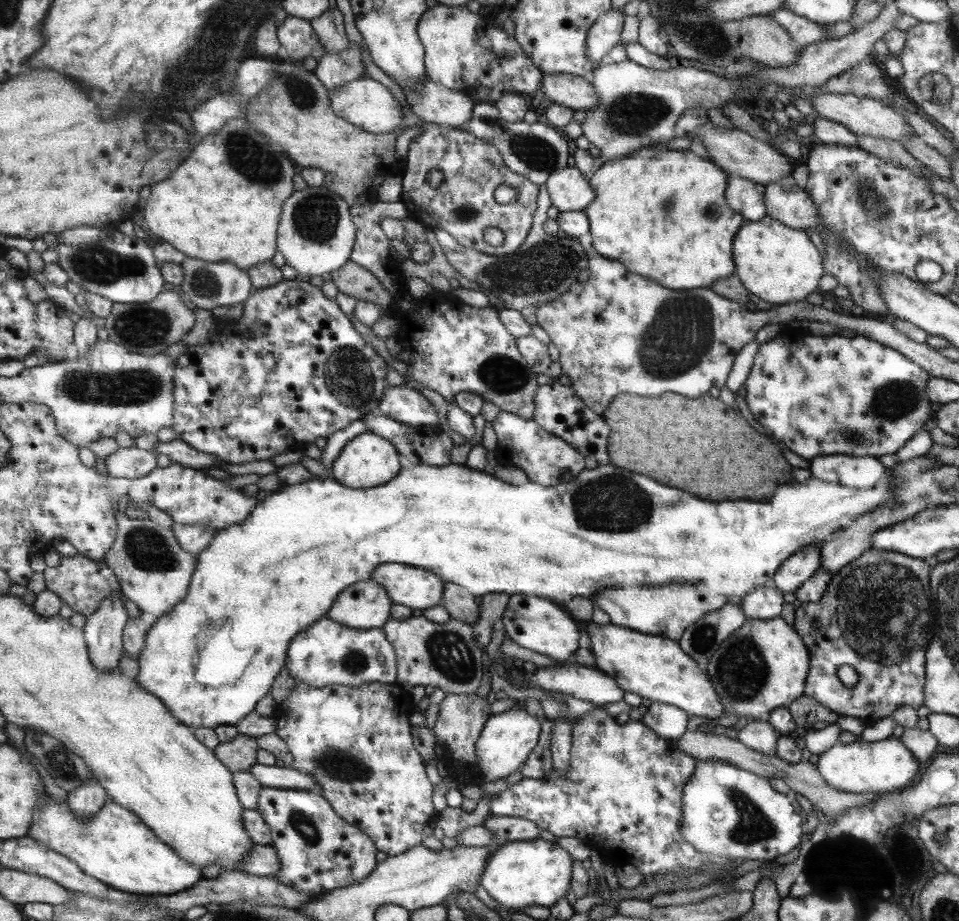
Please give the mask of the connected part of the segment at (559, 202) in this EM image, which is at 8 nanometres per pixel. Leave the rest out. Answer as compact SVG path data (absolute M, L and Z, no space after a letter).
M565 167L549 174L544 186L551 205L559 212L584 212L596 197L591 184L576 167Z

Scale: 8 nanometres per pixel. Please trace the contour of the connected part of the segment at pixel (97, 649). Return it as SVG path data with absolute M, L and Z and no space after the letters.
M110 594L101 608L88 617L84 626L93 663L99 671L113 673L125 654L124 630L128 622L123 594Z

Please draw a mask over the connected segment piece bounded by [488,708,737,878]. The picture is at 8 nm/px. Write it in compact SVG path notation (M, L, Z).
M597 708L591 712L587 712L587 714L577 718L575 721L571 733L570 765L567 772L560 774L556 772L556 770L550 770L545 777L541 779L522 778L513 786L509 786L507 790L499 791L498 794L491 794L488 800L489 814L504 817L514 816L529 820L540 830L547 830L547 832L551 832L551 834L556 837L572 836L573 838L579 838L591 851L598 852L602 856L603 861L607 862L607 864L611 864L613 868L615 866L631 864L631 866L637 868L643 878L645 875L652 875L652 873L668 873L670 871L685 876L688 874L689 869L701 868L701 866L709 866L711 870L717 873L727 872L734 869L734 866L737 864L736 861L732 862L724 856L713 856L712 854L697 852L695 847L684 841L683 834L679 832L680 816L683 814L684 786L687 785L692 778L691 774L693 774L695 770L696 761L697 760L694 759L692 755L686 755L684 751L677 750L677 747L673 746L672 743L649 730L649 728L645 727L645 724L641 723L634 715L623 717L622 719L613 718L606 712L603 712L603 710Z

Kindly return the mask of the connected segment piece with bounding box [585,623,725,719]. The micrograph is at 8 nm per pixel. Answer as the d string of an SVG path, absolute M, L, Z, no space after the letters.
M611 623L587 624L585 632L589 638L591 654L595 658L595 668L615 681L624 692L679 708L689 717L725 717L724 704L719 701L716 688L713 688L707 672L697 666L696 660L681 651L677 641L633 632L624 626L613 626Z

